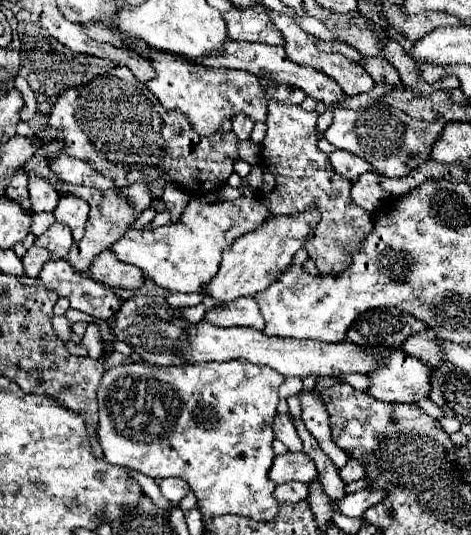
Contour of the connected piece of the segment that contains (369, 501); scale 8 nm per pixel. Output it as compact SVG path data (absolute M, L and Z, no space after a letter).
M372 489L354 491L350 495L344 495L344 499L336 501L336 509L340 513L344 513L346 517L362 517L364 509L380 503L382 493L384 493L382 489L378 489L378 491L372 491Z

